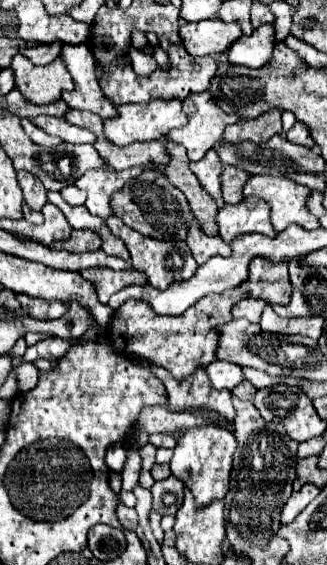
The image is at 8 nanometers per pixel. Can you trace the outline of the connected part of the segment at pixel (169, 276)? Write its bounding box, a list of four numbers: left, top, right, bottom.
[107,217,197,289]

